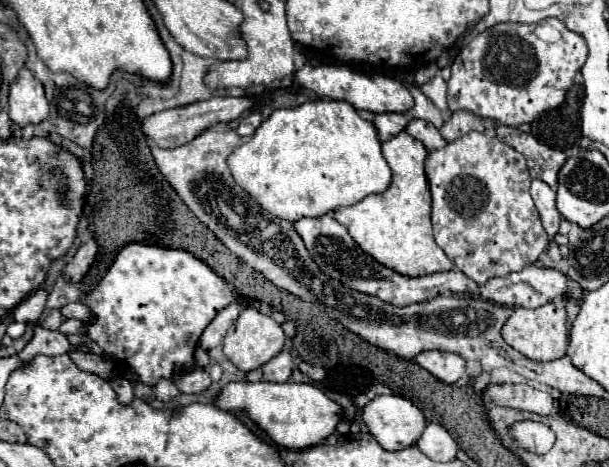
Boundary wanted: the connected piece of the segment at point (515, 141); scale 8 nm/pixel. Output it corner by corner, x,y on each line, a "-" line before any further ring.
497,124
495,130
513,130
503,138
503,142
513,146
517,152
521,152
527,158
531,178
539,178
547,182
551,188
557,188
557,174
567,160
565,152
549,148
547,144
539,142
535,136
519,132
517,128
511,128
511,126

